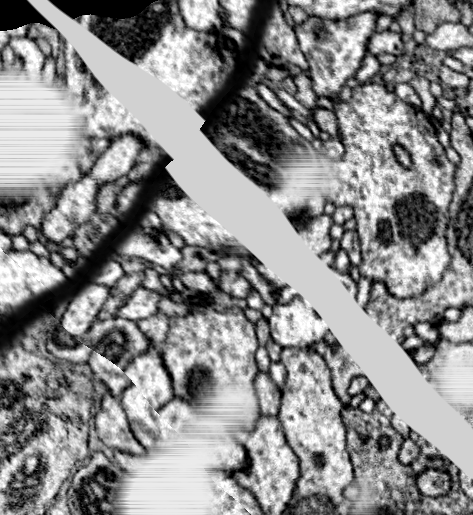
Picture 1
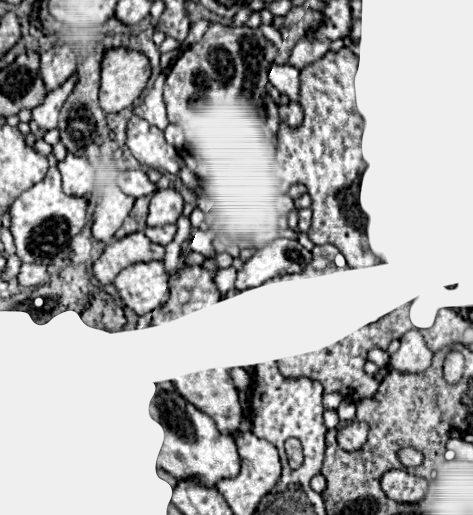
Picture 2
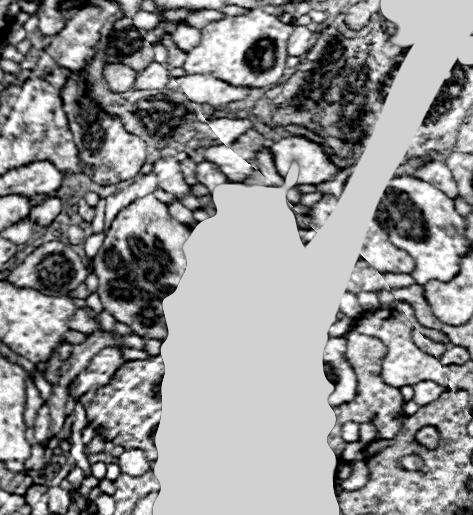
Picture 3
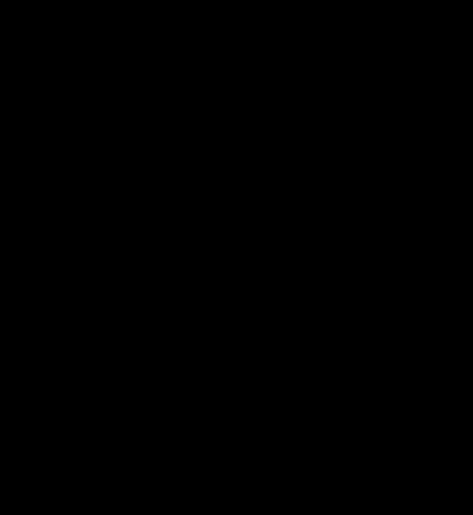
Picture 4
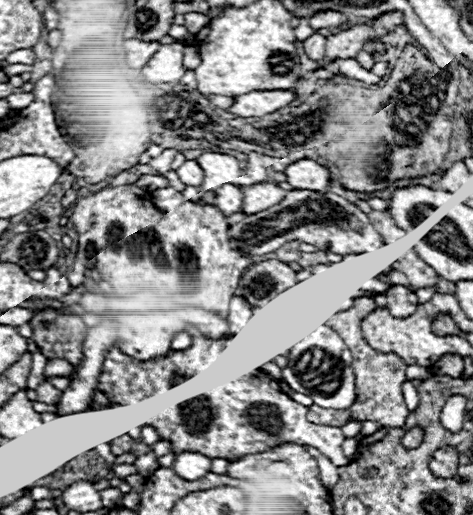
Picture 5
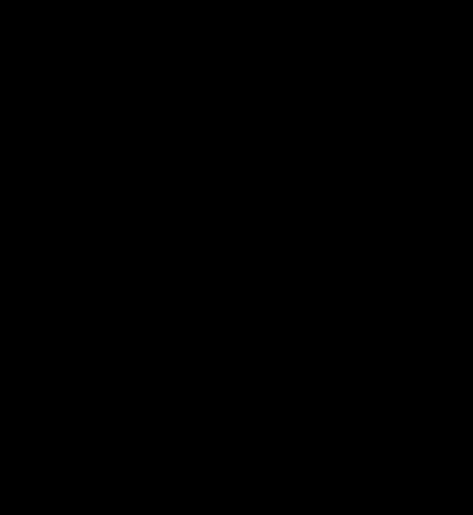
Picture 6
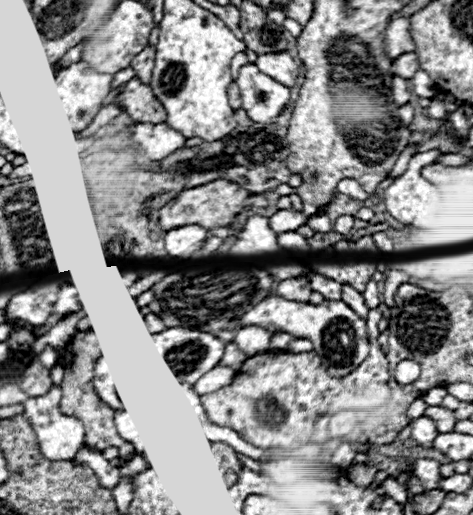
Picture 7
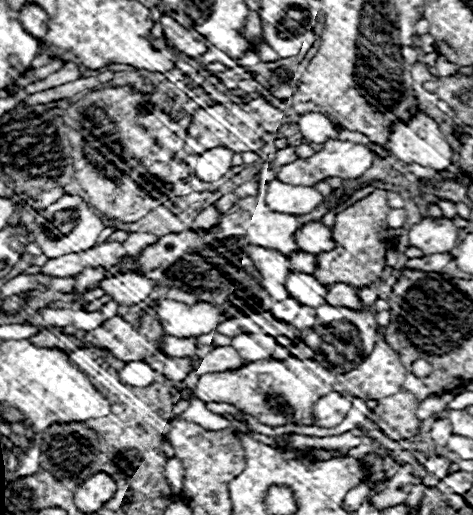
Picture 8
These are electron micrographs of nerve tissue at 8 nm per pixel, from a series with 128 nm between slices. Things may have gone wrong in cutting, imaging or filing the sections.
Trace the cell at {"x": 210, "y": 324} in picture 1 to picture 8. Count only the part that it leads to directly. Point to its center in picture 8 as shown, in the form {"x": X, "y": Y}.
{"x": 68, "y": 227}

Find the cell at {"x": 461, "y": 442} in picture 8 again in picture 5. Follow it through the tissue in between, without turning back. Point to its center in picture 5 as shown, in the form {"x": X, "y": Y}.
{"x": 17, "y": 420}

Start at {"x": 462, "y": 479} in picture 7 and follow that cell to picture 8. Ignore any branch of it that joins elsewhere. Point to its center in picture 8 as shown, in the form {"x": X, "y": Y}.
{"x": 458, "y": 483}

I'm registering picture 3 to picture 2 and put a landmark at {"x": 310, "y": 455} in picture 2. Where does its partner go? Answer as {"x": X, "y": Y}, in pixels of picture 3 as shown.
{"x": 439, "y": 347}

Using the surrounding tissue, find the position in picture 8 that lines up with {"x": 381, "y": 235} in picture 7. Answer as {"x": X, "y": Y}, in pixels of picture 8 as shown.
{"x": 390, "y": 190}

